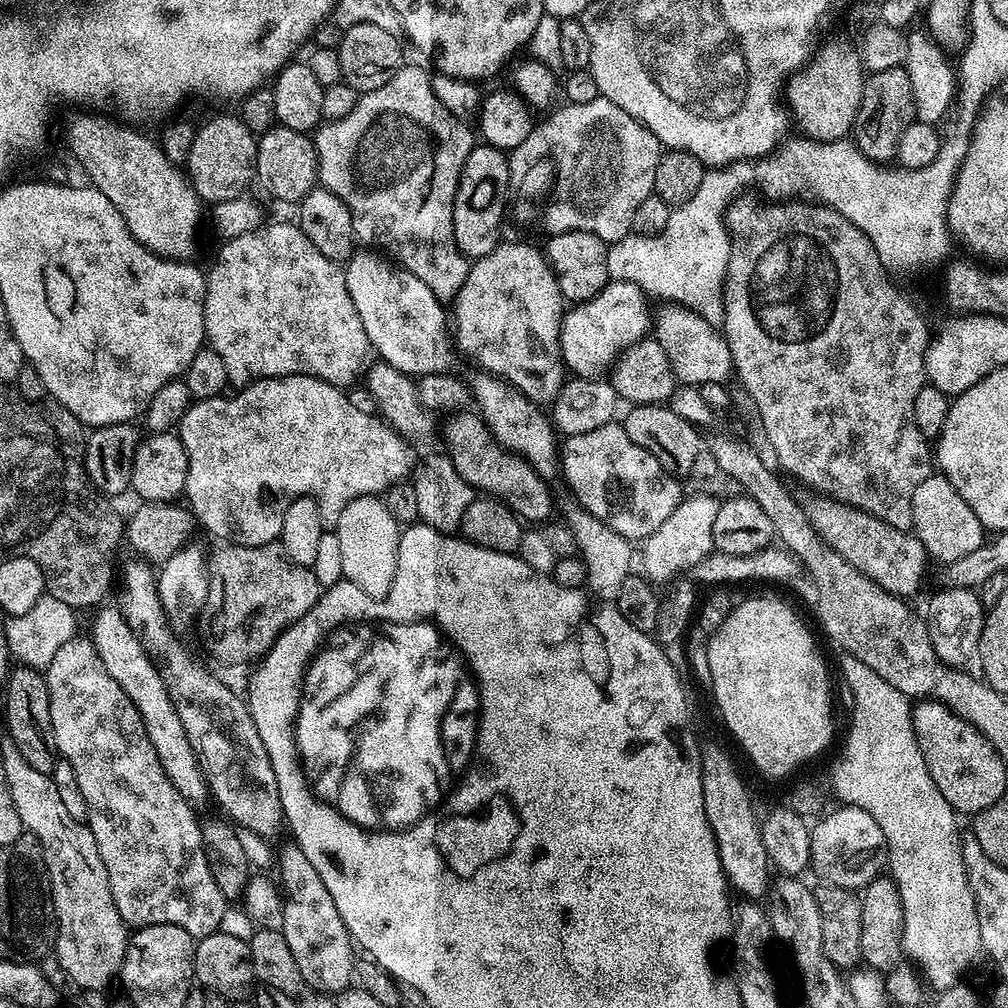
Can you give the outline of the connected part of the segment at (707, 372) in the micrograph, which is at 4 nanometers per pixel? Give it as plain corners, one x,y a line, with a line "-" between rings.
668,306
660,316
660,322
655,323
654,336
659,340
662,350
676,371
677,381
681,385
699,386
706,382
719,384
731,381
734,376
730,346
725,340
723,331
717,330
710,322
700,317
700,313
683,306

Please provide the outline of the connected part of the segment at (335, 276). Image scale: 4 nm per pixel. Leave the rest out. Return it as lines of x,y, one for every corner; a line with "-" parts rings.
299,223
292,224
268,224
255,228
252,232
242,234
233,240
223,241
219,245
220,253
212,264
212,269
207,269
206,279
208,289
204,299
204,334
207,343
222,357
222,363
226,365
229,385
247,386
253,380
266,380
269,376
313,376
322,382
330,382
337,386
352,386
357,383
356,371
365,367
370,345
366,330
363,329
362,319
354,308
353,299
344,281
344,268
337,261
326,258
310,238
300,228

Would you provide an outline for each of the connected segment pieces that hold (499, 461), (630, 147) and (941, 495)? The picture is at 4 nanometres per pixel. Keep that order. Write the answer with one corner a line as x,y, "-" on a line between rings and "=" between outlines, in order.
475,411
457,412
447,417
448,425
444,428
444,436
448,439
447,455
451,457
454,468
477,493
487,494
495,499
503,500
521,521
544,520
552,512
552,492
548,489
545,478
536,467
525,460
519,453
504,448
492,436
491,430
484,423
484,419
=
599,98
581,105
565,103
563,107
557,107
549,120
533,127
526,142
518,146
520,152
511,149
516,153
516,160
508,160
508,170
510,172
516,168
519,175
532,175
540,156
552,156
552,160
544,160
544,164
556,164
560,172
576,172
576,232
594,234
605,242
621,240
632,232
638,208
656,191
656,175
662,155
661,142
654,134
650,134
650,130
646,130
644,124
639,124
634,117
626,114
622,106
614,106
614,102
609,100
=
933,474
914,490
912,499
911,531
922,542
933,561
941,560
944,566
955,563
966,554
971,554
986,543
984,523
966,506
966,498
954,490
954,486
943,474

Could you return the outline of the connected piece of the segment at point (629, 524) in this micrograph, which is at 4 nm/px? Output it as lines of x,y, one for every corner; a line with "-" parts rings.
623,423
598,426
598,430
574,434
563,442
558,452
558,468
564,471
565,482
576,495
576,504
628,541
642,542
654,534
680,504
681,481
667,472
650,450
630,442

